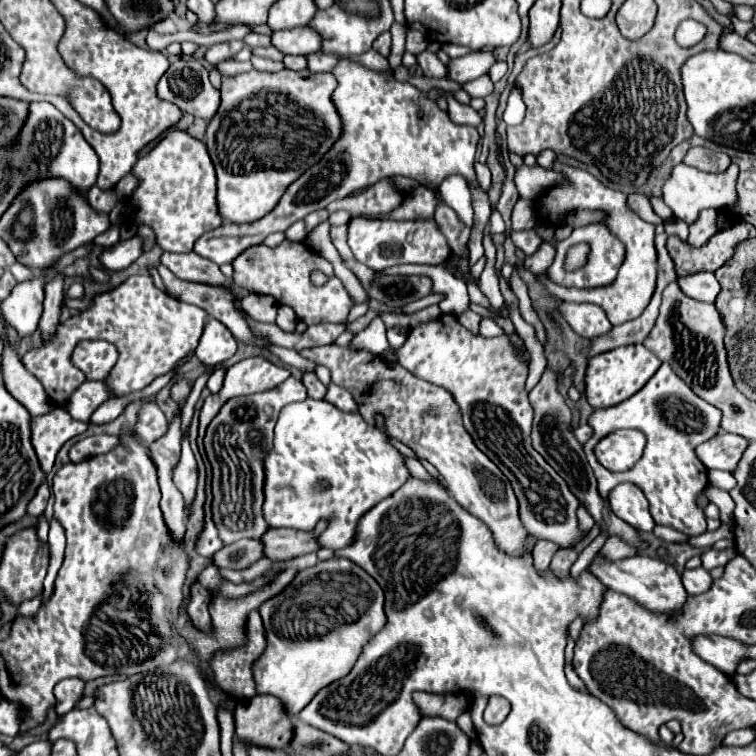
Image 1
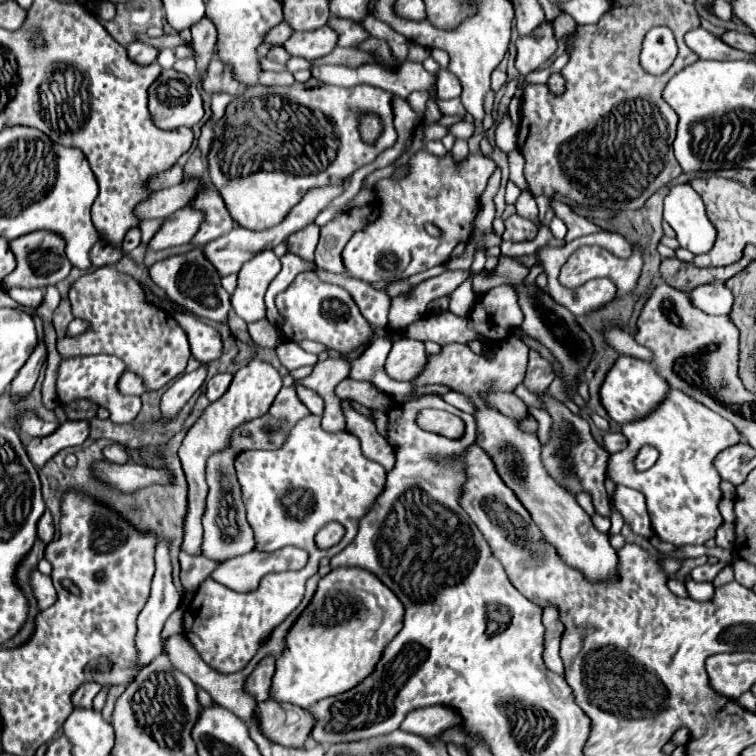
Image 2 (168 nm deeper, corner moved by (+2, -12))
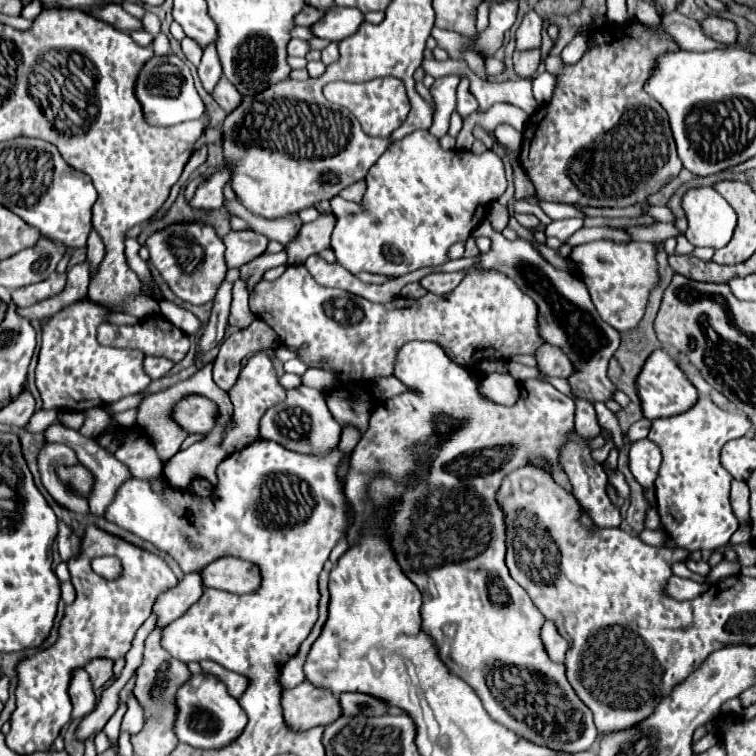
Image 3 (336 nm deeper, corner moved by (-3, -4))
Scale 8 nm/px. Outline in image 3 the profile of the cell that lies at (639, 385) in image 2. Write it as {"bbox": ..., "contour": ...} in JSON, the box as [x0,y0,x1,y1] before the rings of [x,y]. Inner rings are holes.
{"bbox":[638,350,698,420],"contour":[[[656,350],[646,360],[646,364],[638,376],[638,394],[642,400],[642,412],[650,420],[682,414],[682,412],[690,410],[690,406],[694,406],[694,402],[698,400],[696,386],[688,380],[684,370],[676,364],[676,360],[666,350]]]}

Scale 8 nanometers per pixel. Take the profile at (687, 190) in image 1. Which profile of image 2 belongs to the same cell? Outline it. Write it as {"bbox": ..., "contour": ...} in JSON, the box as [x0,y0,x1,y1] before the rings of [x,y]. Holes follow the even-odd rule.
{"bbox":[663,184,715,254],"contour":[[[677,184],[665,198],[663,220],[677,232],[681,248],[703,254],[713,246],[715,230],[705,216],[701,196],[689,184]]]}

